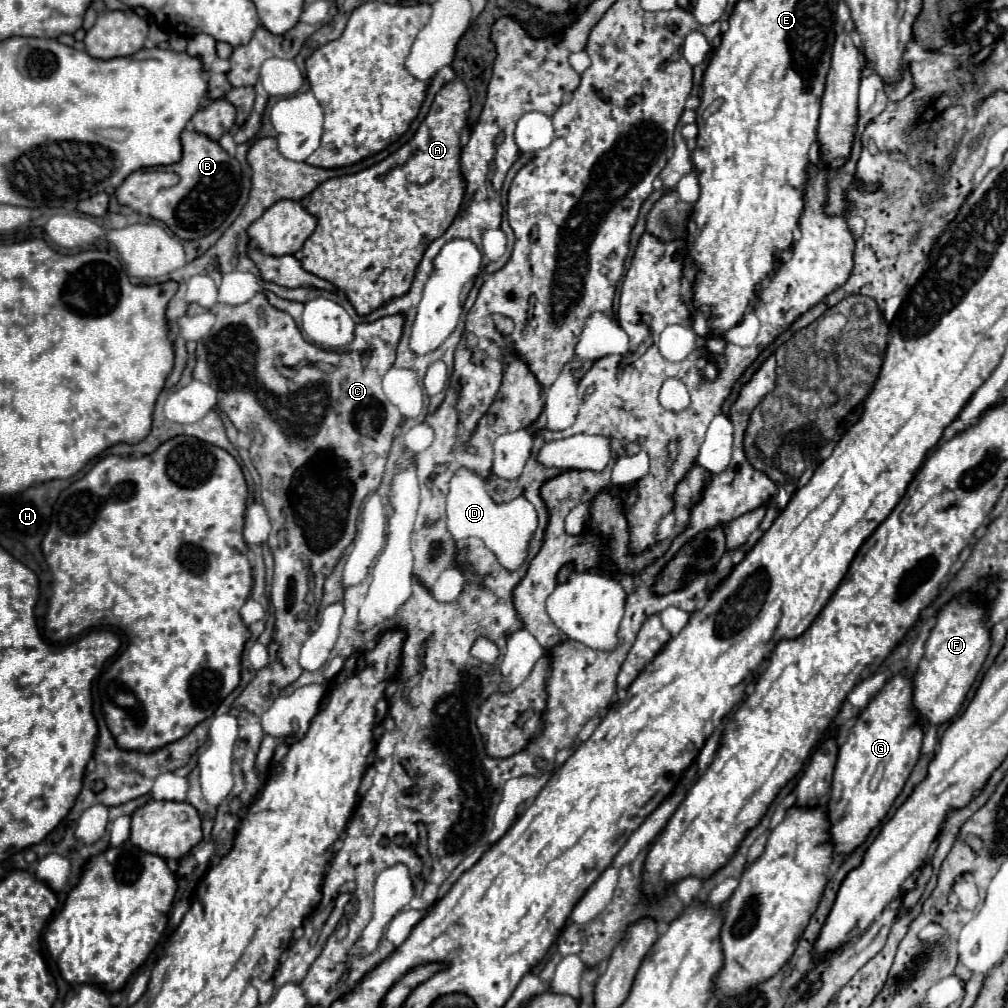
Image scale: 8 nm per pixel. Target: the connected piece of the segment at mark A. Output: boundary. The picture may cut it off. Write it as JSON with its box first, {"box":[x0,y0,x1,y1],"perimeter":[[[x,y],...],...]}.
{"box":[303,80,469,316],"perimeter":[[[461,80],[447,82],[431,104],[427,118],[417,128],[415,136],[387,156],[383,162],[349,176],[329,178],[309,196],[305,210],[317,218],[315,232],[303,244],[303,270],[331,282],[345,292],[351,306],[359,316],[367,316],[389,300],[405,296],[415,278],[415,270],[423,258],[427,246],[439,238],[461,208],[465,196],[465,180],[461,178],[459,136],[465,128],[469,112],[469,94]]]}

